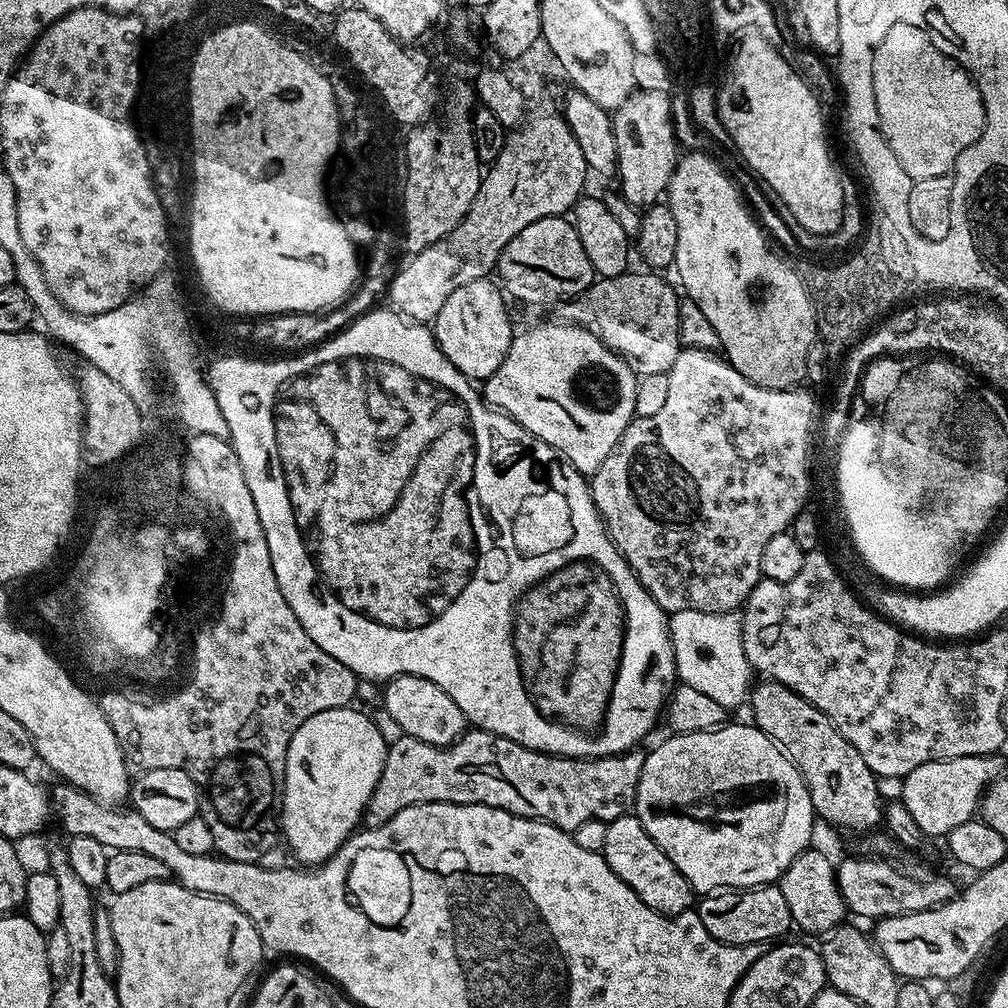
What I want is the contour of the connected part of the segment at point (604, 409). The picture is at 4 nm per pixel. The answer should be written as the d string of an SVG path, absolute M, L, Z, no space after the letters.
M579 322L559 323L538 324L534 328L526 329L525 332L517 331L512 337L510 350L506 350L506 358L502 358L502 366L498 366L498 370L494 370L494 374L490 374L490 378L483 381L482 395L485 404L495 408L497 413L507 416L509 420L525 428L534 438L546 442L563 459L567 460L569 464L572 464L579 470L579 472L591 474L598 470L598 466L602 466L602 462L608 457L610 450L614 450L614 446L622 438L622 434L626 430L628 423L636 416L636 411L634 410L634 394L636 393L638 377L633 372L631 366L624 361L623 356L619 352L610 350L603 344L599 336L591 328L585 328Z

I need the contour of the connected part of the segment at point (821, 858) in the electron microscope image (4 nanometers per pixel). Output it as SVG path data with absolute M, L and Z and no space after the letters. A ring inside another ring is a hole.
M809 850L794 858L792 865L781 874L778 887L782 890L782 898L786 898L786 906L790 906L792 922L797 929L823 934L845 923L846 907L836 881L836 867L826 853Z

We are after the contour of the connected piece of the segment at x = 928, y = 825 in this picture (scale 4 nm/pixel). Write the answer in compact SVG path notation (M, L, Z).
M1003 755L967 756L926 762L904 777L902 801L920 830L933 838L944 838L954 826L977 815L980 799L988 786L1005 771Z

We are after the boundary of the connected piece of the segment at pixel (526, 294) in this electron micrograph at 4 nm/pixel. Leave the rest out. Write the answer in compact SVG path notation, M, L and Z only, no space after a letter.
M551 216L542 218L526 230L518 233L513 240L500 252L500 262L498 265L498 276L504 279L502 288L509 297L516 300L525 300L528 304L552 304L555 300L568 302L587 290L594 279L594 273L590 266L590 258L586 258L586 250L582 250L582 241L576 233L571 219L564 216Z

